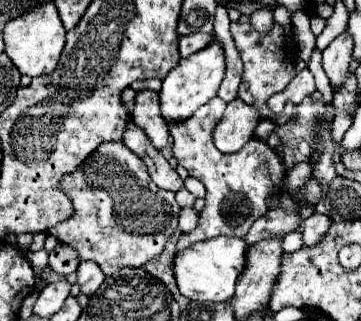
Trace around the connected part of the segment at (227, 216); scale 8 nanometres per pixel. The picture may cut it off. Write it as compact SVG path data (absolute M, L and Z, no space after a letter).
M214 97L206 105L202 105L190 119L184 123L170 123L168 131L174 139L174 157L178 163L196 179L200 179L206 187L206 205L200 213L198 227L182 235L178 241L178 251L188 249L196 241L212 239L218 235L244 237L250 225L268 211L268 199L282 193L282 183L286 175L286 165L282 157L262 139L252 137L240 151L236 153L220 153L212 141L212 131L224 113L224 101Z

